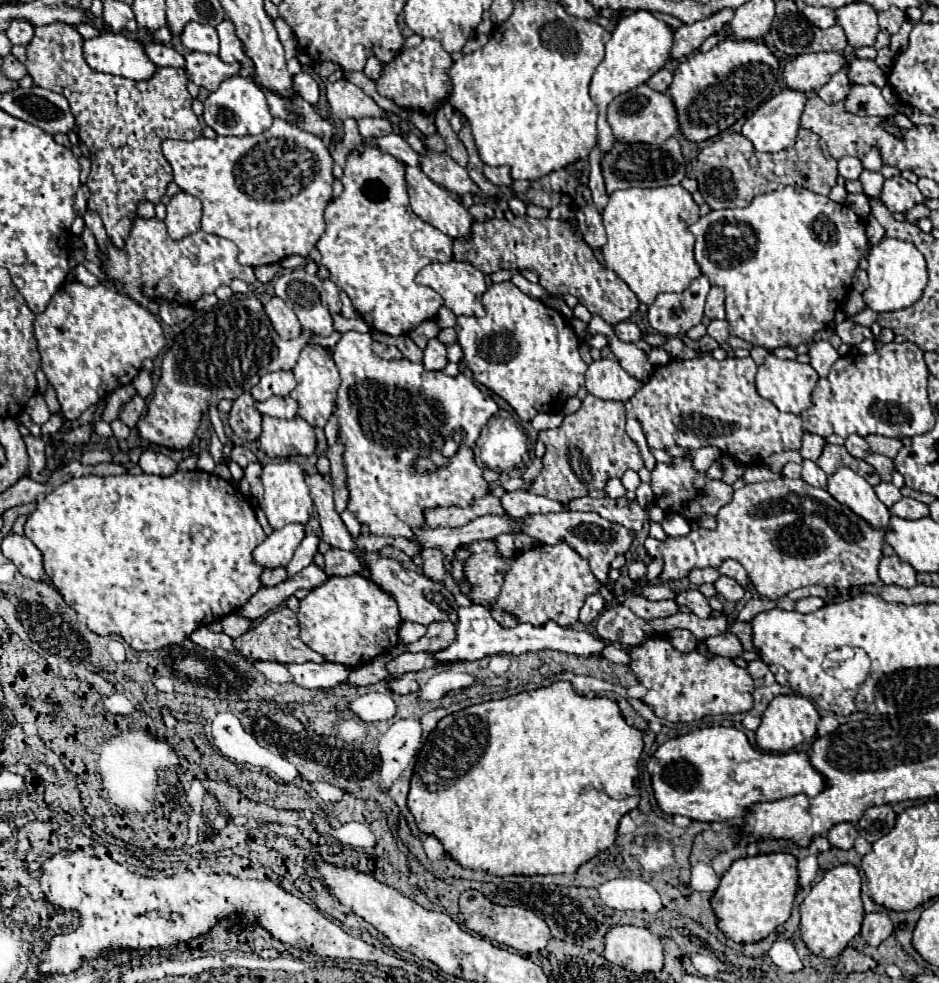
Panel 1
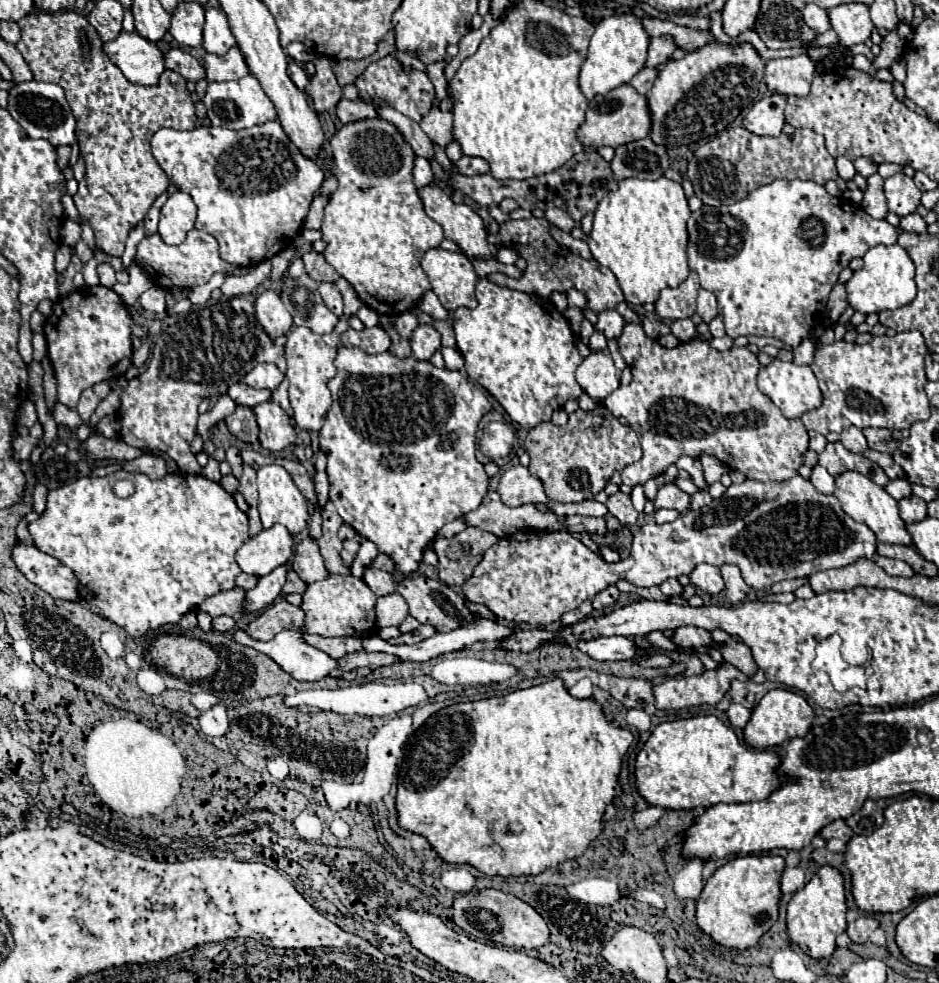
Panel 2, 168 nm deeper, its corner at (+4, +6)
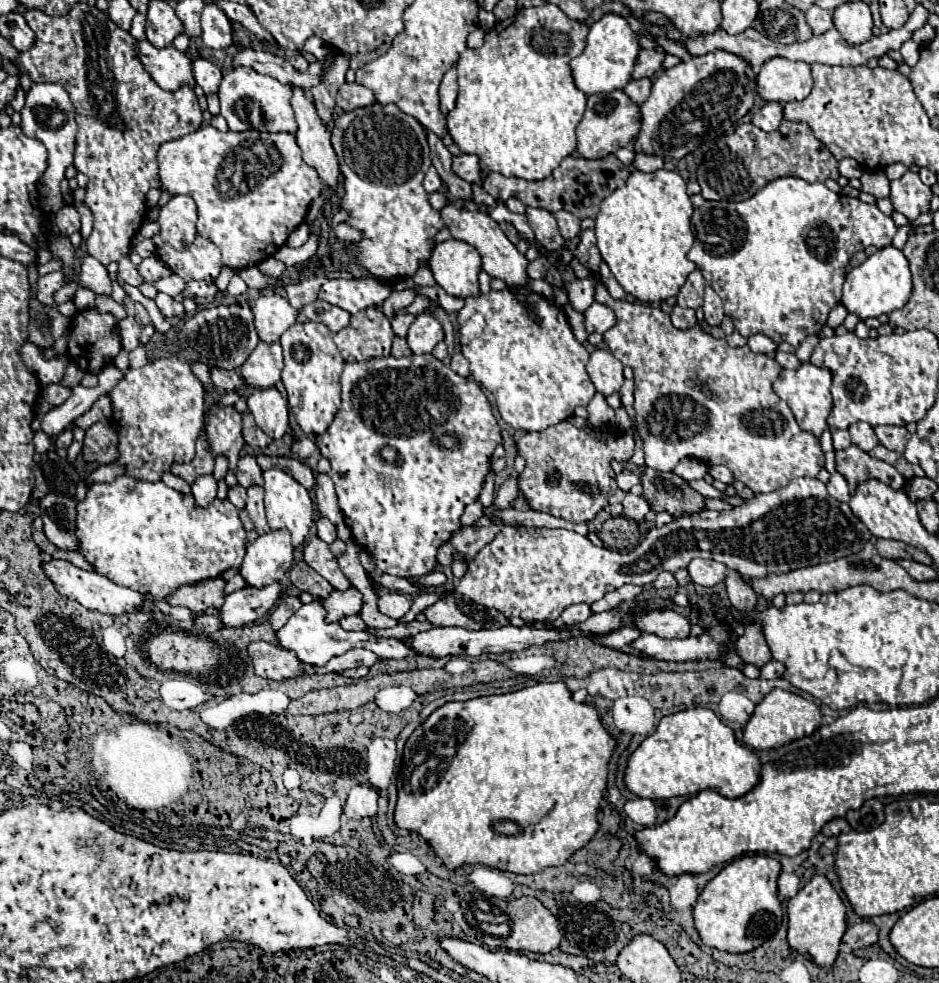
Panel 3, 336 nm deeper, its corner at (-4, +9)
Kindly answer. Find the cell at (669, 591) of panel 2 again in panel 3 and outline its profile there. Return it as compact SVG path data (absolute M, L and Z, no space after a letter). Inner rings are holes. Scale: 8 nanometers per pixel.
M661 572L655 580L653 580L655 588L677 588L677 582L673 578L671 572Z

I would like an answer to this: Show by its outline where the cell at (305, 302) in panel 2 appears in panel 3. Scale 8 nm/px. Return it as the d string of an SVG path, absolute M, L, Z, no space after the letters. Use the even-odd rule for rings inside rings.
M319 298L315 302L311 302L309 306L305 306L303 314L313 322L325 324L331 332L339 332L341 328L345 328L349 324L349 312L345 312L343 308L337 308L329 302L323 302Z

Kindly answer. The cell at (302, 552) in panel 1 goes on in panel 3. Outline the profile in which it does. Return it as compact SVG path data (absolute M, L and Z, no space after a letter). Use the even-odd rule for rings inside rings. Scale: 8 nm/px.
M275 582L271 586L265 586L263 590L255 590L247 586L243 590L227 594L223 606L219 608L221 626L237 628L261 620L273 608L275 600L279 598L279 592L281 592L281 584Z

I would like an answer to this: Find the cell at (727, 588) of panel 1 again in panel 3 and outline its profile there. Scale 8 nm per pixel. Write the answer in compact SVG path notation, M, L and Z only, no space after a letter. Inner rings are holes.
M703 558L691 560L687 566L687 572L691 576L691 582L699 586L715 586L725 578L725 566L721 562L703 560Z

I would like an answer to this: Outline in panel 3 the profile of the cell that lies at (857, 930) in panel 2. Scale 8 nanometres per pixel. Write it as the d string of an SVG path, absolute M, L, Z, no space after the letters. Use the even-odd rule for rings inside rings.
M863 920L859 924L853 924L847 928L845 936L843 936L843 942L849 944L853 950L857 948L867 948L867 946L873 946L877 942L877 926L869 920Z

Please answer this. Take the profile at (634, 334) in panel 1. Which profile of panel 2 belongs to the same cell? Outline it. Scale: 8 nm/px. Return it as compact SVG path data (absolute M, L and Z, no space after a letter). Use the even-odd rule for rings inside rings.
M603 311L597 317L599 317L599 321L597 321L595 329L601 331L607 339L621 335L621 331L625 327L625 319L617 311Z

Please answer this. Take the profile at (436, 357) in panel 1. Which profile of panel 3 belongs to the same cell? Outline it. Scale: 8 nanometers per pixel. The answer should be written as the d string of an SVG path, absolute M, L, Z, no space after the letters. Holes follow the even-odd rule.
M429 312L417 314L407 332L407 344L415 354L429 354L443 340L443 328Z

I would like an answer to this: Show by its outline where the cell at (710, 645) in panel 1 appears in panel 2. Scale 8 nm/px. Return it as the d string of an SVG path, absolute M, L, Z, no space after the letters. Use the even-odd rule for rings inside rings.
M679 627L679 629L675 629L673 643L681 645L681 647L699 649L699 647L713 645L713 639L711 639L711 633L707 629L701 629L701 627Z

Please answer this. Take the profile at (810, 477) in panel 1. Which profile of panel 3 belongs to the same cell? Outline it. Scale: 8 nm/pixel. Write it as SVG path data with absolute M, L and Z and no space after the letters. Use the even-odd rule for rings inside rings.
M839 472L831 474L831 480L829 480L829 484L827 484L827 490L829 490L829 494L831 494L835 500L839 500L839 502L849 502L849 498L851 498L847 480L845 480Z

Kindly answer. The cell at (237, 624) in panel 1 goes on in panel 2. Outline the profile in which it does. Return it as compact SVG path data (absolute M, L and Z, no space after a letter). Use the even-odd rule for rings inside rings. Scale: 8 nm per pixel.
M225 615L213 617L213 629L221 631L221 633L227 633L227 631L235 629L235 619L233 617L225 617Z

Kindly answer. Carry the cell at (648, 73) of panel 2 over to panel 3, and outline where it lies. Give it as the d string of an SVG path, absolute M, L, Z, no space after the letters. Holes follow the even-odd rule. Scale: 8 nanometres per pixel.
M641 78L641 80L631 80L625 88L623 88L623 92L639 106L639 104L643 104L645 100L647 100L647 96L649 96L649 90L651 90L651 80L649 78Z

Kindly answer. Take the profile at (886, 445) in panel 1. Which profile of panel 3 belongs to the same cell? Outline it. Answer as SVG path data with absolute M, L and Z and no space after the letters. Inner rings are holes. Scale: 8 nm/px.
M875 426L875 434L885 448L895 452L903 452L911 436L905 426Z

